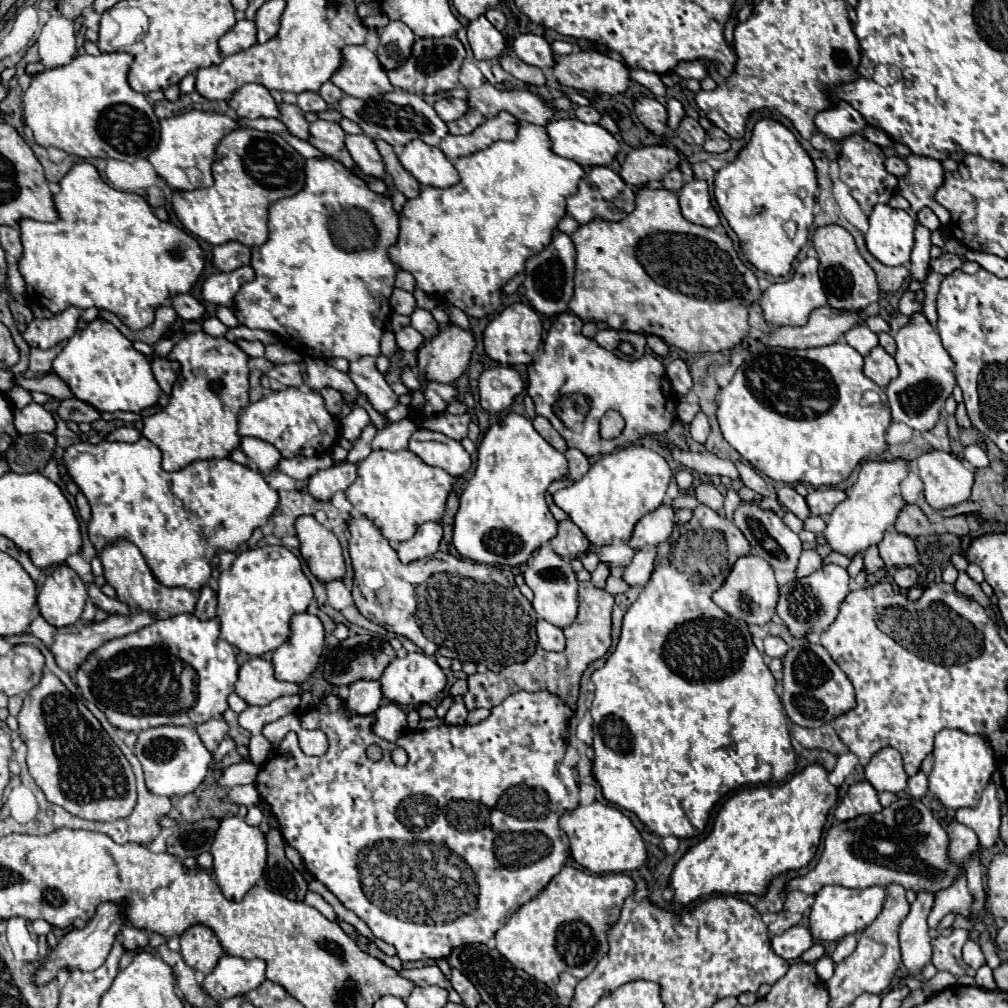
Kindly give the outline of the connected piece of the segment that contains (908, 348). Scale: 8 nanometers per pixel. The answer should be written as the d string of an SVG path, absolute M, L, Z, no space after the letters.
M912 314L912 322L900 328L894 334L894 340L898 346L894 360L898 364L900 376L886 386L892 420L904 422L914 430L930 430L936 424L946 398L952 394L952 388L956 386L954 372L952 372L954 364L948 352L942 348L940 336L928 324L924 314Z

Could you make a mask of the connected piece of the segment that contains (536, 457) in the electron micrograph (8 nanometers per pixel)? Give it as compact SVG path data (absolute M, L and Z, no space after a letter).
M508 412L500 422L492 424L478 446L476 472L460 496L460 508L454 520L454 546L460 556L492 566L520 566L550 538L556 536L558 522L548 510L544 494L554 480L568 474L568 462L562 452L554 450L532 426L532 422L516 412Z

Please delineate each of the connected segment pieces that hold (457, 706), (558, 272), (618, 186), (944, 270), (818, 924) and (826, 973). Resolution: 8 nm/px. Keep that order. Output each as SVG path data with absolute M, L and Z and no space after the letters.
M460 700L460 702L454 702L454 706L448 710L446 714L446 722L448 724L458 724L458 722L464 722L468 710L466 710L466 704Z
M556 232L554 240L536 256L532 256L526 264L526 298L530 300L532 308L540 314L560 314L568 310L568 302L572 298L572 284L574 284L574 260L576 260L576 248L568 234Z
M596 166L590 174L580 182L578 192L568 198L568 216L576 218L580 224L586 224L600 216L602 220L622 220L634 210L634 190L608 166Z
M942 254L936 260L932 260L932 270L940 272L944 276L950 276L954 270L962 268L962 264L964 264L964 260L960 256L956 256L956 254Z
M824 886L816 894L816 902L810 912L810 932L816 940L842 940L846 934L856 934L864 930L880 914L886 890L882 886L870 888L844 888L844 886Z
M824 956L824 958L820 958L818 962L816 962L816 970L818 970L818 976L826 982L828 978L832 978L832 974L834 974L834 962L832 962L832 958L830 956Z

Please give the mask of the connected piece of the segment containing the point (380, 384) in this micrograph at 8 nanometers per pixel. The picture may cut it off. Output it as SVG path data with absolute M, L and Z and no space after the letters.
M364 356L364 360L356 360L350 364L350 378L360 392L364 392L378 412L386 412L398 404L398 396L386 384L384 376L374 366L374 356Z

